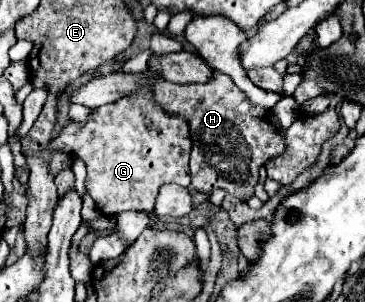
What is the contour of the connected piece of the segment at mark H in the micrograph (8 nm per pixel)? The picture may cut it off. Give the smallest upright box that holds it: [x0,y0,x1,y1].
[152,70,288,202]

